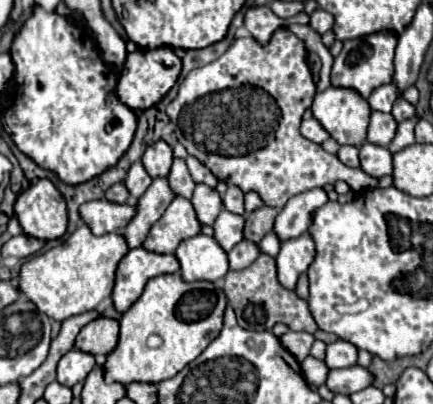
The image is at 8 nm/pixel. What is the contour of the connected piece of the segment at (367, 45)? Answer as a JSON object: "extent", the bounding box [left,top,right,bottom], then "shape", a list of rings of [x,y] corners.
{"extent":[331,33,397,99],"shape":[[[373,33],[361,39],[349,39],[343,43],[341,53],[335,57],[333,69],[331,69],[331,85],[353,89],[363,99],[371,95],[373,89],[387,85],[393,79],[393,53],[397,45],[397,35],[393,33]]]}

